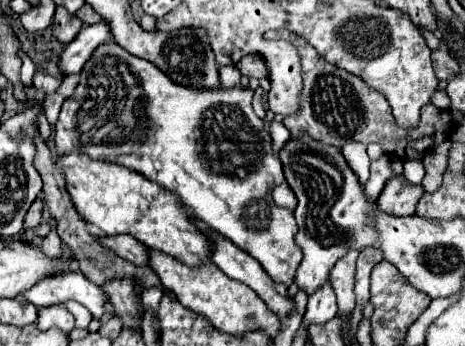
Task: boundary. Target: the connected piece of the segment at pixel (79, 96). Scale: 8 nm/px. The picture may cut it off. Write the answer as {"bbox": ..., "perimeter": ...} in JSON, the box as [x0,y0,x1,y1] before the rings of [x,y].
{"bbox":[53,42,303,288],"perimeter":[[[115,42],[101,44],[91,54],[89,62],[85,62],[79,76],[79,86],[71,98],[63,102],[55,124],[53,138],[57,154],[67,154],[77,148],[95,160],[109,160],[129,170],[137,170],[167,192],[177,194],[183,206],[197,214],[201,222],[251,254],[259,260],[271,280],[289,288],[303,254],[295,244],[297,224],[293,212],[277,208],[271,198],[273,186],[281,184],[285,178],[281,160],[271,148],[271,136],[267,134],[263,120],[253,112],[253,90],[241,86],[221,90],[193,90],[179,86],[165,78],[157,66],[129,54]]]}

